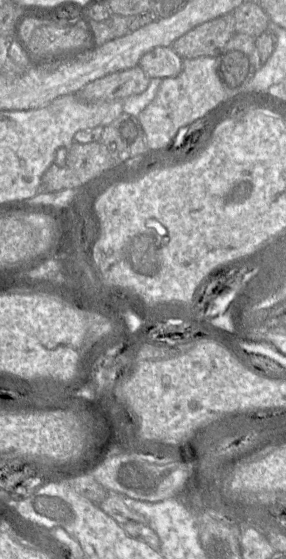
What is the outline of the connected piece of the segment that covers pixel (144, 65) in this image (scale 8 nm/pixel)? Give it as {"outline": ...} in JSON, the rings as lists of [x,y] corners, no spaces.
{"outline":[[[172,46],[156,47],[145,53],[139,66],[150,78],[166,78],[178,75],[183,69],[184,59]]]}

